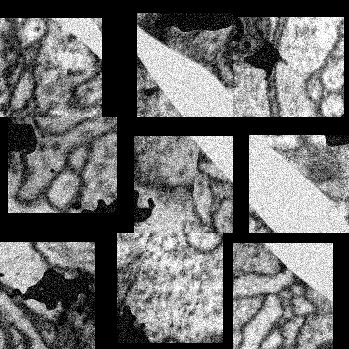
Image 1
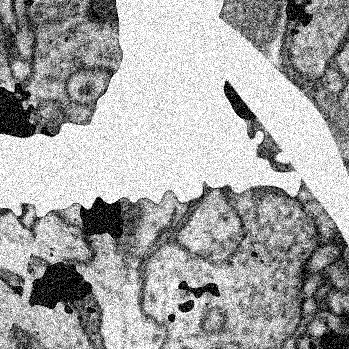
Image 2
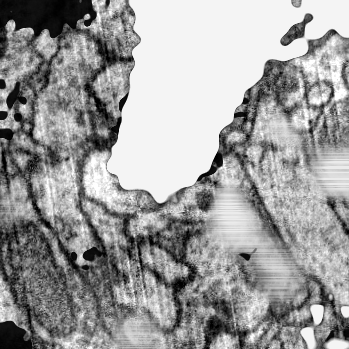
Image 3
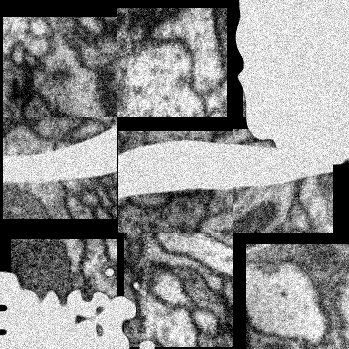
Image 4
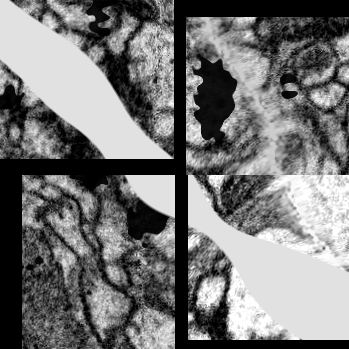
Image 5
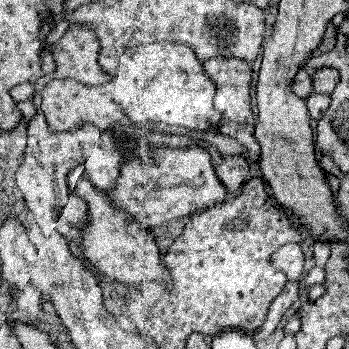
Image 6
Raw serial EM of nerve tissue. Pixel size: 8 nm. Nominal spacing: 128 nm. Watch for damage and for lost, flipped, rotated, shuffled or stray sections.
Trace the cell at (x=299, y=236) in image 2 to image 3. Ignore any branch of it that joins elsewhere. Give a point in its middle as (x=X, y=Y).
(x=217, y=295)

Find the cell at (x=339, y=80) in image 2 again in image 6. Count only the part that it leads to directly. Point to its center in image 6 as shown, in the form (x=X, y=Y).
(x=303, y=84)

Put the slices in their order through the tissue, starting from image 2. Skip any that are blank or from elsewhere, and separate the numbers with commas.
2, 1, 6, 3, 5, 4

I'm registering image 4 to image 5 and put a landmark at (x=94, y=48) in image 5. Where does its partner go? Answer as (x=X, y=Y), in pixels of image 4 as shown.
(x=69, y=80)

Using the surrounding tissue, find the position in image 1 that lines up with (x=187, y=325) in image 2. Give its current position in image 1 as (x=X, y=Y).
(x=178, y=320)

